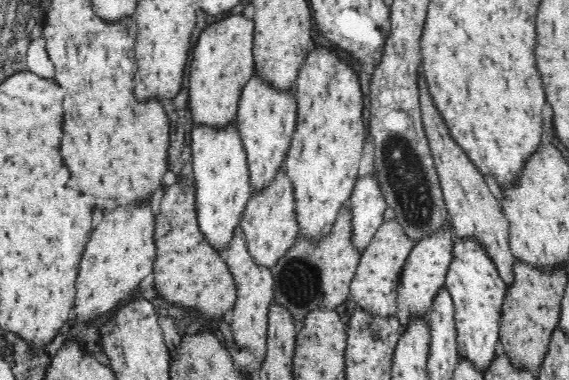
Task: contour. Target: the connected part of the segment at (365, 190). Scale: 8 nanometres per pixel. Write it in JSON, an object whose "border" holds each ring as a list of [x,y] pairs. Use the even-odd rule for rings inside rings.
{"border":[[[372,174],[362,176],[348,200],[353,215],[353,246],[361,253],[370,246],[378,227],[388,217],[386,201],[375,181]]]}

